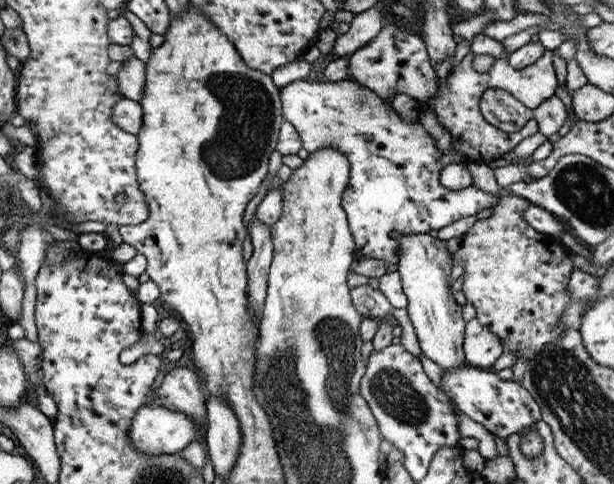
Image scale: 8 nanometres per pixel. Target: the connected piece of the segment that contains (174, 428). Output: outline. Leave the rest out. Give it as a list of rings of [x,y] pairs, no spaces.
[[[155,403],[153,407],[146,404],[141,406],[132,416],[131,424],[129,427],[129,444],[139,451],[139,453],[145,453],[145,455],[172,455],[173,453],[178,453],[180,450],[184,449],[190,442],[192,442],[196,437],[195,423],[189,419],[186,414],[182,412],[174,412],[168,408],[162,408],[162,405]]]

